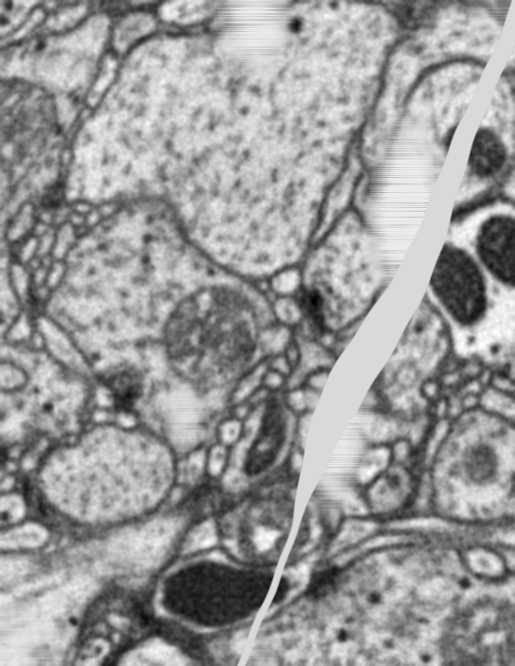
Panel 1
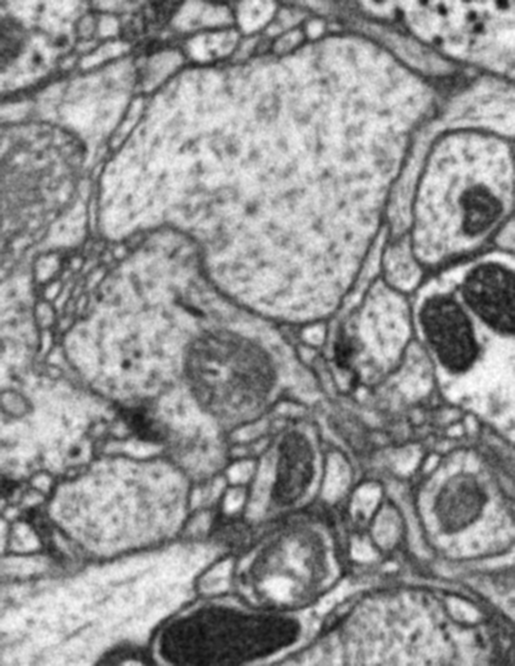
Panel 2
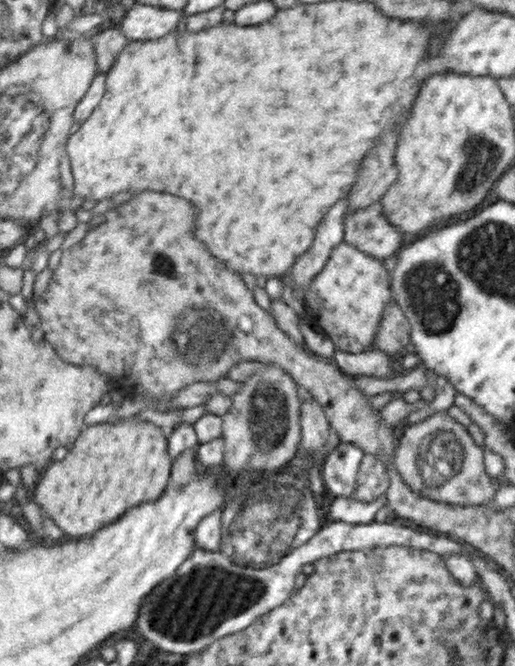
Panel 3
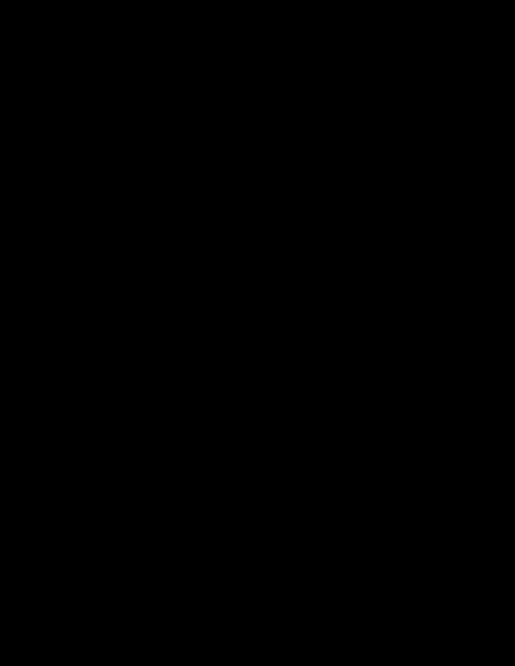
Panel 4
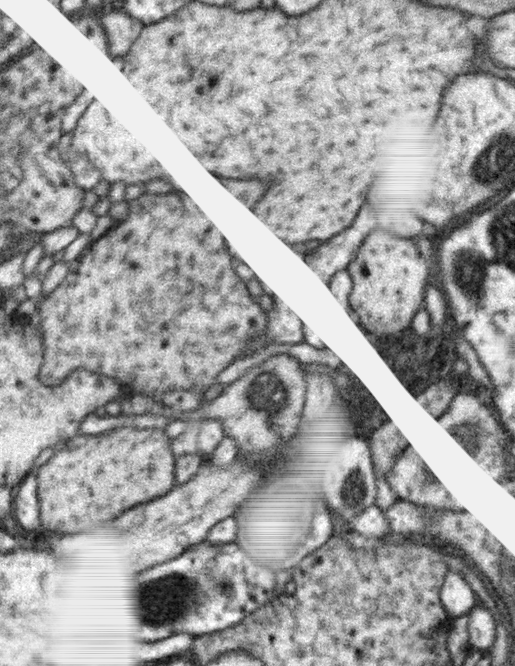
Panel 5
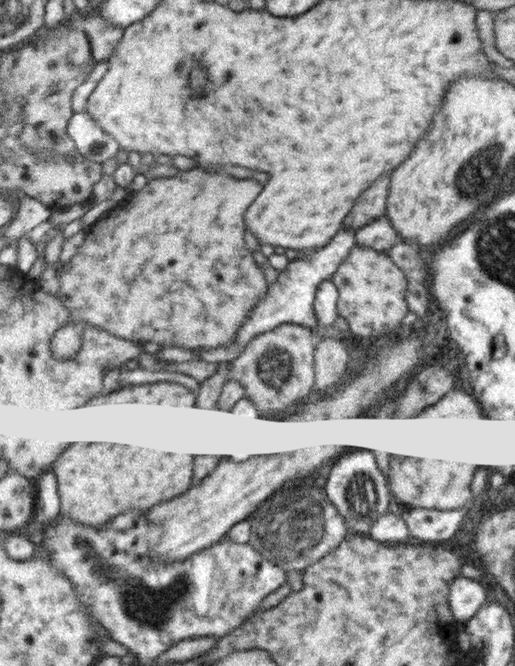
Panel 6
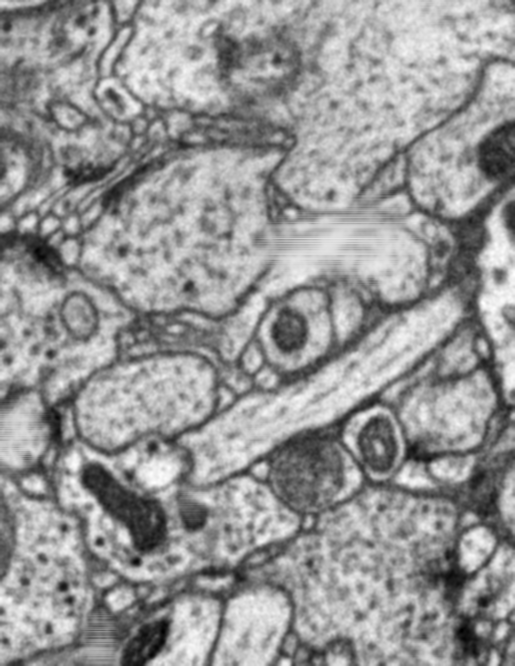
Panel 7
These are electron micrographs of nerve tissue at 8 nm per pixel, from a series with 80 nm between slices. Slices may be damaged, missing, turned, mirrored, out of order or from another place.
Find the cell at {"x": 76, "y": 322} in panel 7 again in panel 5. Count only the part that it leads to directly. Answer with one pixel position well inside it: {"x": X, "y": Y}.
{"x": 156, "y": 297}

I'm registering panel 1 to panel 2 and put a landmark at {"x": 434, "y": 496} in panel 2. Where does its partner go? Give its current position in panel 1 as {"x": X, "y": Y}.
{"x": 450, "y": 456}

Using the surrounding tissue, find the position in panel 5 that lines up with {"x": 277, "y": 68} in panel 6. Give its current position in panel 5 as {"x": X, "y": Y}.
{"x": 287, "y": 67}

